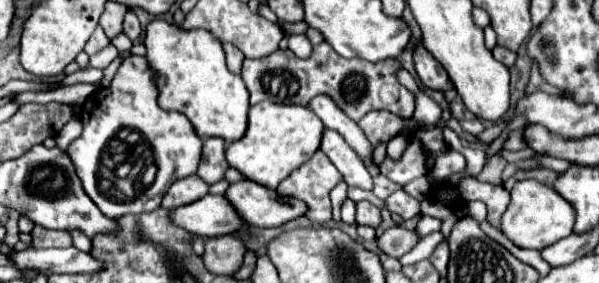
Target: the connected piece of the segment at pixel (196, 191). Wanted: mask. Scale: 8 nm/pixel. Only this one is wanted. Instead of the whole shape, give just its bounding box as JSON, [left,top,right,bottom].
[161,175,209,209]

